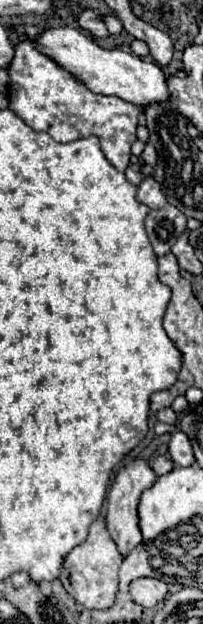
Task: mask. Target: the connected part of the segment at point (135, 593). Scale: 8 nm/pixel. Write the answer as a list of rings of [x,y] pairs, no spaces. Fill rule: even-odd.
[[[157,578],[133,580],[133,584],[129,584],[129,596],[143,608],[153,608],[167,596],[167,584]]]

